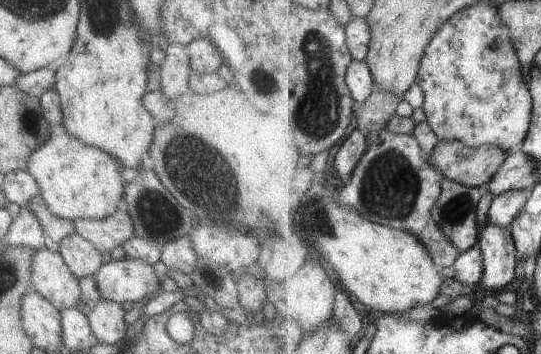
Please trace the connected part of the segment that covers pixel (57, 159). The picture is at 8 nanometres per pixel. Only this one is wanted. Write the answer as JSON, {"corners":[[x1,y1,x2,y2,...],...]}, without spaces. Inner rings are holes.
{"corners":[[51,132,44,145,40,145,24,163,24,173,28,173,28,177,32,177,32,181,36,181,36,189,38,189,44,209,52,217,68,219,68,221,98,220,111,215,114,211,125,210,126,205,122,201,122,193,128,177,121,172,120,165,112,161,112,157,108,157,108,153,104,153,96,147,84,145,64,132]]}

